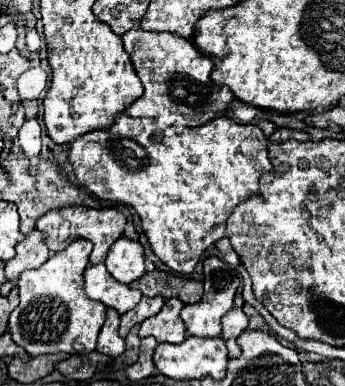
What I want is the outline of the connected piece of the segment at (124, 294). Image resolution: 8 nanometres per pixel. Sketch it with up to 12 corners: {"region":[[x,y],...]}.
{"region":[[103,263],[85,269],[87,297],[131,311],[141,291],[111,277]]}

